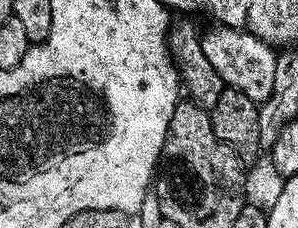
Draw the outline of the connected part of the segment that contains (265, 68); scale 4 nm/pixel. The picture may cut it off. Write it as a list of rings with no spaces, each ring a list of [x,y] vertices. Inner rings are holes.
[[[213,24],[213,29],[199,34],[202,55],[206,55],[210,67],[218,71],[225,86],[242,91],[246,99],[257,103],[270,99],[274,91],[274,71],[276,70],[277,50],[253,33],[245,33],[239,29],[230,29],[227,25]]]

